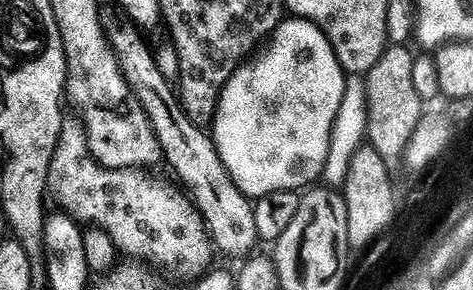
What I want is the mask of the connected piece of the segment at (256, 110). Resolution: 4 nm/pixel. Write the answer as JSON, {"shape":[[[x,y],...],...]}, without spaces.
{"shape":[[[291,18],[280,24],[266,48],[267,56],[256,55],[231,75],[231,80],[223,89],[213,123],[216,150],[232,181],[246,197],[253,200],[277,192],[300,191],[322,175],[348,79],[325,32],[308,20]]]}

